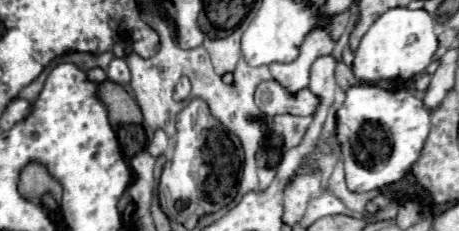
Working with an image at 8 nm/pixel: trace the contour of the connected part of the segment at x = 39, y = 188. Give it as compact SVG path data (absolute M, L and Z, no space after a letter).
M29 162L23 170L21 170L21 180L19 180L19 192L25 198L35 198L41 196L45 192L53 194L53 198L59 202L61 200L61 186L57 178L51 178L49 170L39 164L39 162Z

